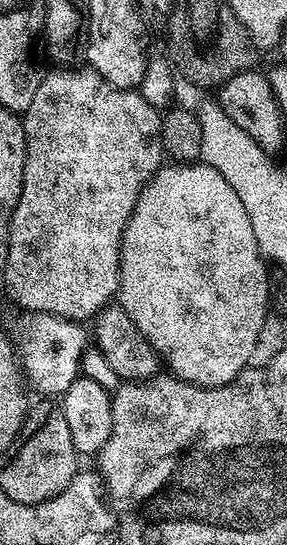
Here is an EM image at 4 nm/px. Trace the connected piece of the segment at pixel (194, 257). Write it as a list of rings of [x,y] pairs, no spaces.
[[[202,161],[177,163],[161,166],[160,170],[148,180],[148,184],[140,190],[138,201],[132,210],[124,236],[120,241],[120,289],[118,302],[124,311],[138,325],[142,337],[150,341],[150,345],[160,356],[163,366],[175,378],[183,383],[192,383],[196,387],[221,387],[240,376],[241,371],[253,362],[252,354],[256,351],[256,342],[260,339],[260,330],[264,327],[264,318],[268,315],[268,271],[266,260],[260,254],[258,241],[254,241],[254,229],[250,226],[250,217],[246,217],[246,209],[234,189],[226,182],[226,177],[218,173],[210,165]]]

